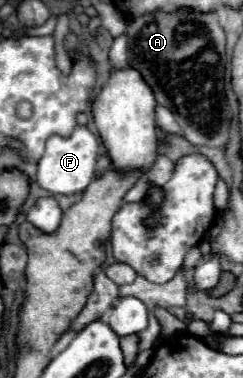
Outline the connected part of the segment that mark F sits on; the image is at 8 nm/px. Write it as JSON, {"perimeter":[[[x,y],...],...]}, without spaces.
{"perimeter":[[[77,125],[73,135],[67,139],[59,135],[49,137],[45,145],[45,153],[37,163],[39,187],[53,195],[75,195],[85,191],[85,187],[93,181],[93,175],[95,175],[97,151],[99,151],[97,137],[87,127],[81,127],[81,125]]]}

